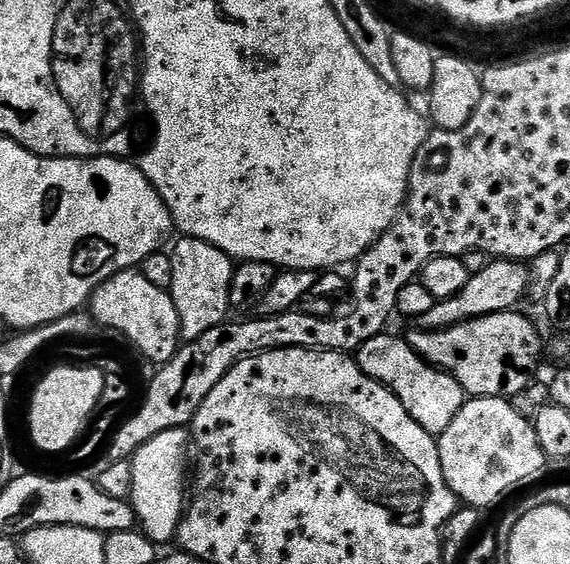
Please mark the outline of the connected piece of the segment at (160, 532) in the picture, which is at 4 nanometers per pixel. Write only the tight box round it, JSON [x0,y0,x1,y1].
[130,428,188,547]

